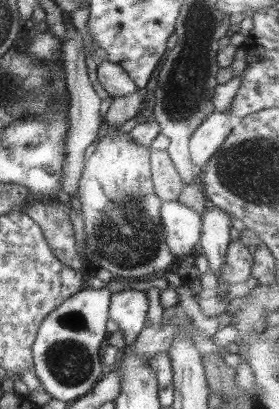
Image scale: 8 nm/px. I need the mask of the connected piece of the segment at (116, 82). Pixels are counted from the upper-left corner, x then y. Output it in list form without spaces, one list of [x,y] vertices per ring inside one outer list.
[[[109,60],[98,62],[97,77],[103,86],[103,95],[113,99],[131,95],[138,89],[133,79],[120,66],[110,63]]]

